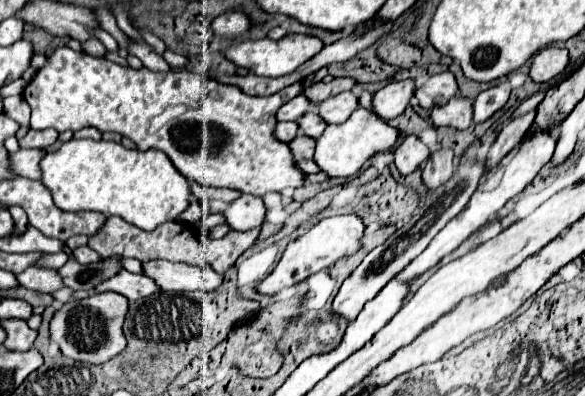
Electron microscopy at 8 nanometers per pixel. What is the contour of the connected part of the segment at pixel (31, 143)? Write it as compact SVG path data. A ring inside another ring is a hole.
M29 130L25 134L25 138L19 140L21 148L47 148L57 140L57 132L55 130Z

